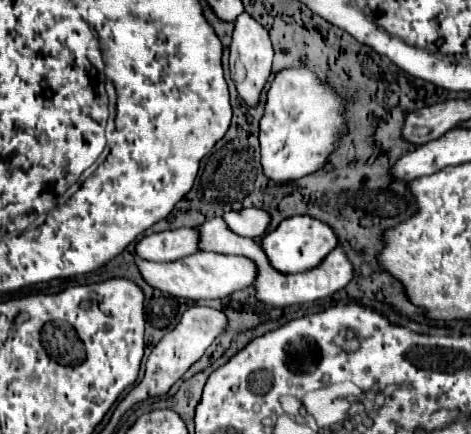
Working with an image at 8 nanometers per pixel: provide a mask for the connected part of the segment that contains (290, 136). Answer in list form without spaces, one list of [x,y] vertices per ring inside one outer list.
[[[293,68],[293,70],[279,72],[269,88],[265,114],[261,118],[259,142],[263,144],[261,166],[265,174],[275,182],[283,182],[283,180],[303,178],[323,168],[327,162],[327,156],[333,152],[335,140],[347,132],[347,124],[343,118],[343,106],[345,102],[341,100],[341,96],[333,92],[325,82],[321,82],[309,68]]]

